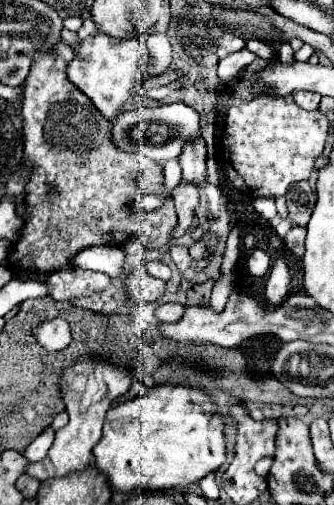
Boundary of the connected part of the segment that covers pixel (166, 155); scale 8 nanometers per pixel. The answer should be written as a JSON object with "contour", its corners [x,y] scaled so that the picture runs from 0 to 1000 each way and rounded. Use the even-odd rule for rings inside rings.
{"contour":[[[512,204],[482,212],[428,212],[350,228],[332,240],[332,275],[338,287],[362,299],[422,303],[464,319],[494,319],[530,311],[554,287],[554,275],[572,271],[578,259],[602,259],[602,228],[548,204]]]}

